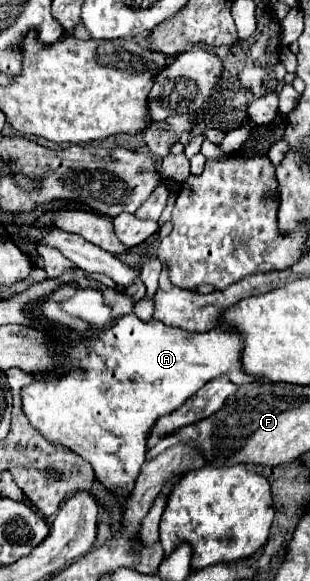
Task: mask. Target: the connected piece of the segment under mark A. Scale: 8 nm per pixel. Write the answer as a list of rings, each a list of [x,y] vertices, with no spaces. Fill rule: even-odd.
[[[62,285],[56,289],[46,301],[40,301],[32,309],[32,315],[40,315],[46,321],[72,329],[74,337],[60,339],[60,355],[64,361],[64,373],[52,375],[52,377],[36,377],[32,385],[22,389],[22,405],[24,413],[30,419],[30,423],[48,439],[60,441],[80,457],[84,457],[96,471],[96,479],[108,489],[110,493],[118,495],[130,495],[136,483],[136,477],[140,475],[140,467],[146,461],[146,439],[152,431],[154,423],[172,411],[176,411],[192,393],[196,393],[204,383],[210,379],[216,379],[220,375],[226,375],[232,379],[232,383],[254,383],[258,381],[254,375],[248,375],[242,369],[240,353],[244,349],[244,337],[236,329],[212,329],[204,333],[190,333],[184,329],[172,329],[160,321],[144,323],[134,313],[124,315],[118,325],[110,325],[104,331],[94,331],[86,321],[82,321],[78,315],[66,313],[62,309],[62,303],[74,297],[78,287]]]

